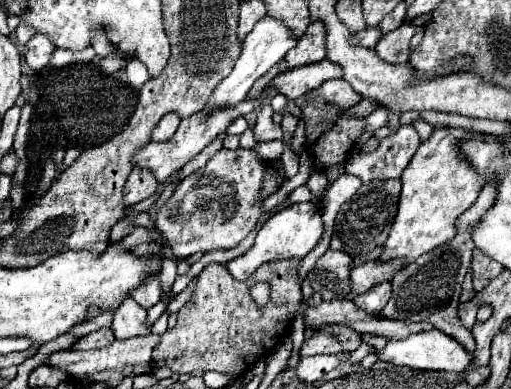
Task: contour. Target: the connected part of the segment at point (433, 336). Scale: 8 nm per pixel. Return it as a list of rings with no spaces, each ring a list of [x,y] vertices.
[[[428,331],[428,333],[414,333],[402,341],[388,341],[384,351],[376,353],[380,361],[388,361],[394,365],[404,365],[412,369],[422,369],[422,371],[464,371],[468,363],[472,361],[472,355],[450,335],[442,331]]]

